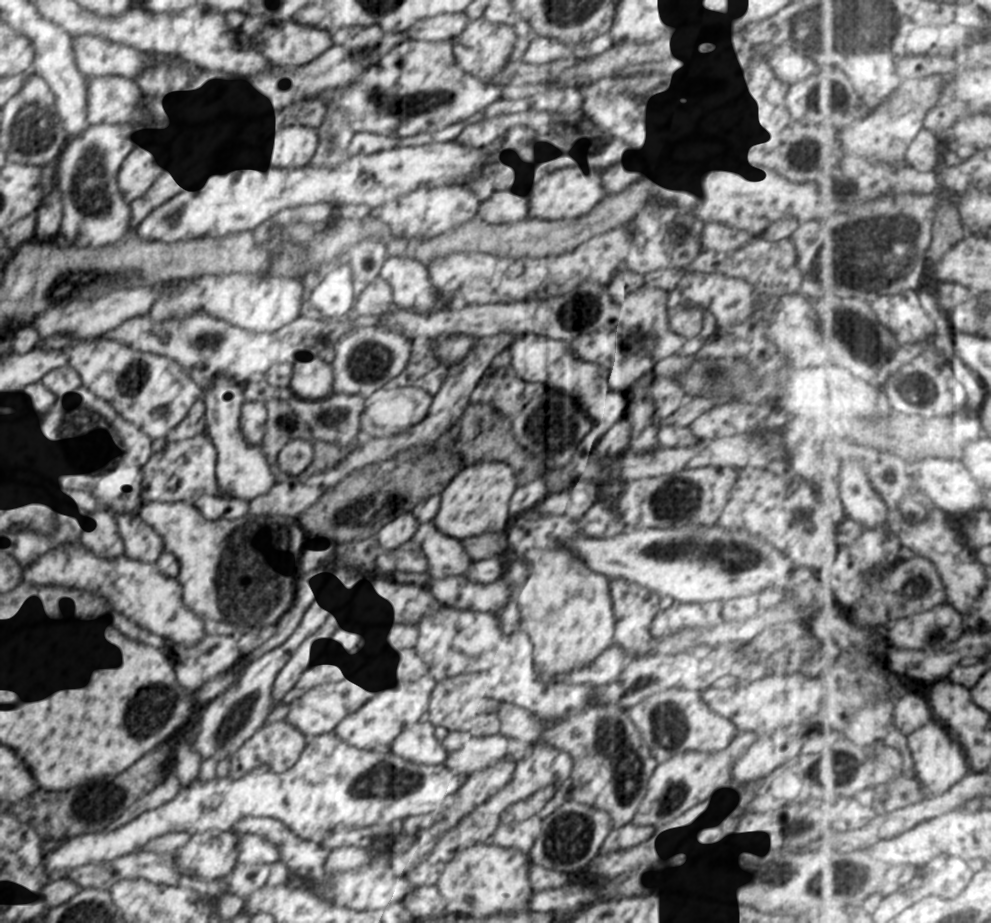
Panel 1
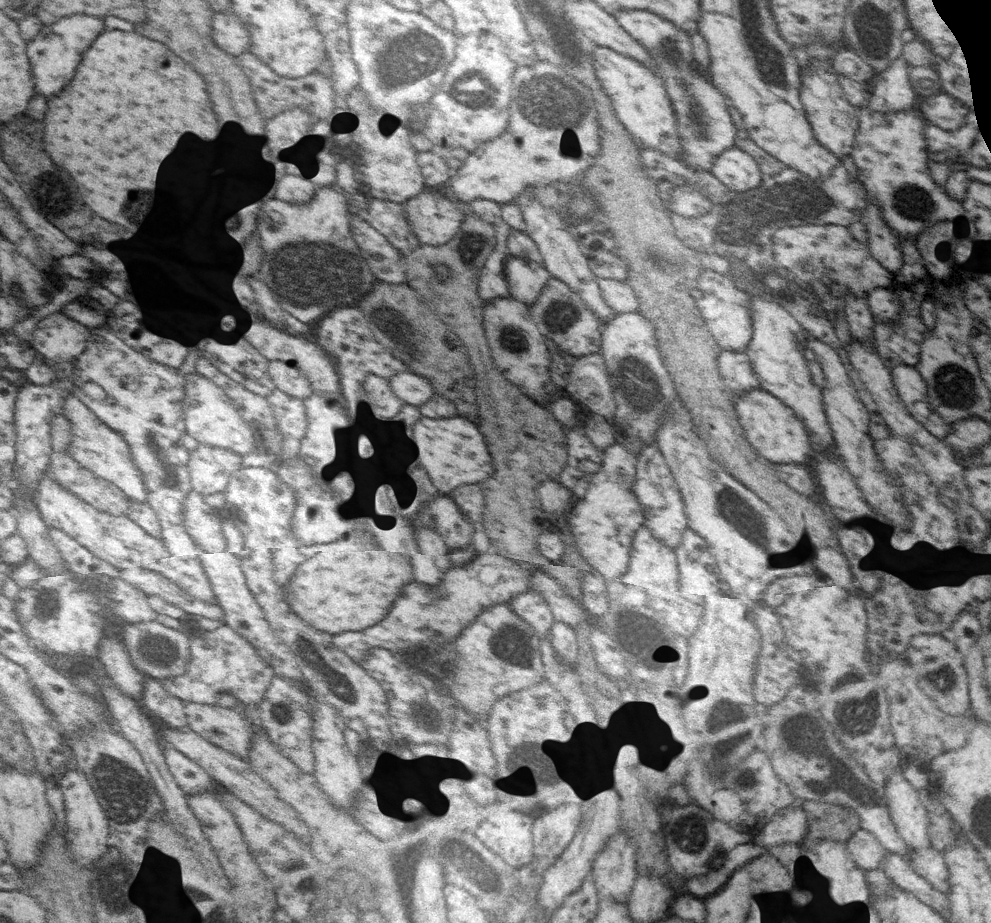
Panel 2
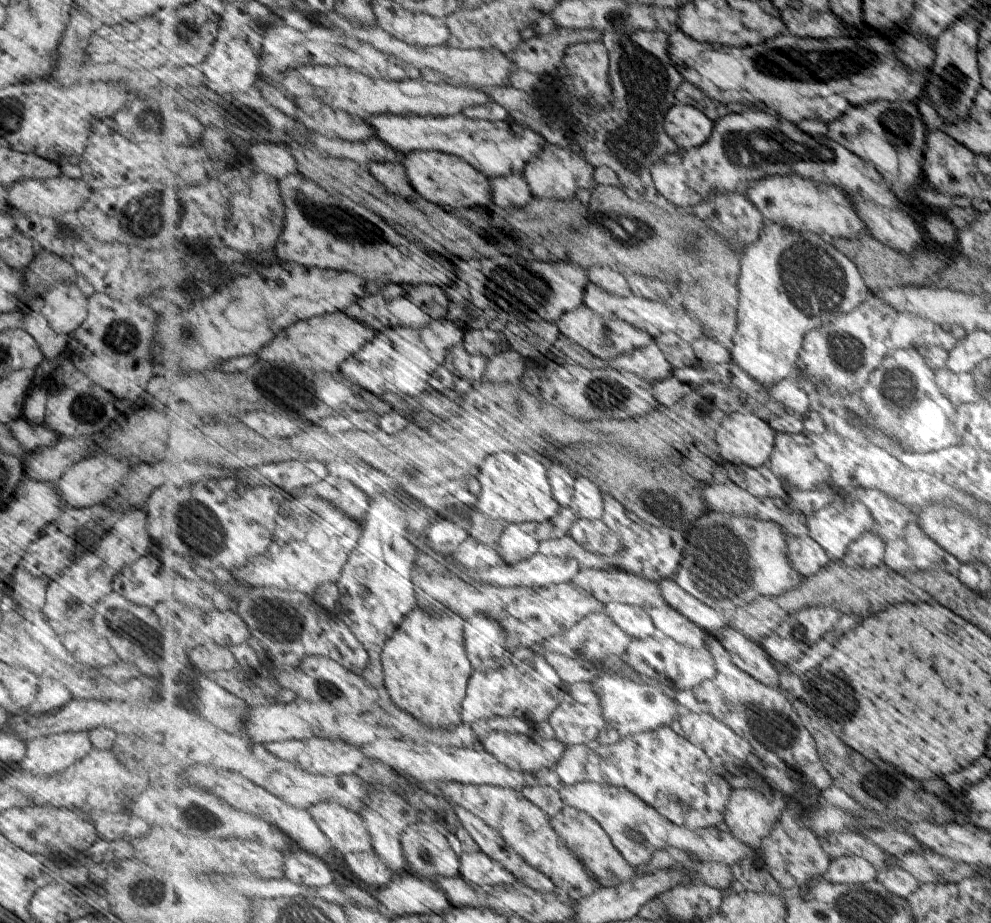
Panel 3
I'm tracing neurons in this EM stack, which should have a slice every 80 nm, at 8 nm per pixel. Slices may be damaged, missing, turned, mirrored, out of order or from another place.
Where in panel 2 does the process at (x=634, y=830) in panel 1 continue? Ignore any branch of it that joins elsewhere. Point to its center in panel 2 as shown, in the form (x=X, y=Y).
(x=163, y=707)

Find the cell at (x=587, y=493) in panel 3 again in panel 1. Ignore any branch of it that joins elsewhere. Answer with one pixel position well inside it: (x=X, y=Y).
(x=396, y=532)

